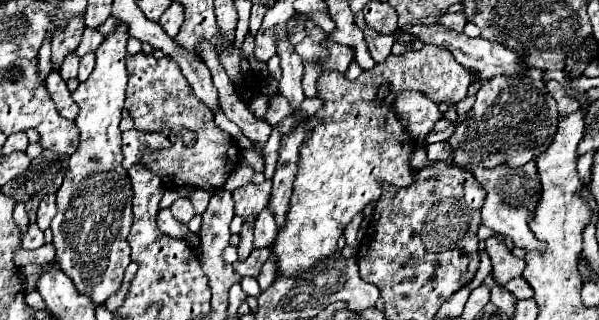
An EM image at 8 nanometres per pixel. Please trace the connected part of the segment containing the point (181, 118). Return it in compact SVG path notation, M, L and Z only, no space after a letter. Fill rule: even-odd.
M143 52L135 56L127 56L127 72L129 72L129 86L127 86L127 98L125 108L129 110L129 116L135 120L137 130L145 132L159 132L163 128L171 130L175 134L175 144L165 150L157 150L153 154L145 154L141 162L157 174L167 188L181 188L181 186L203 186L211 184L219 188L227 176L239 166L239 146L235 140L215 126L213 112L205 110L197 98L193 98L193 90L189 90L189 82L185 82L185 76L181 76L181 70L177 64L163 56L161 60L147 56ZM189 128L197 132L195 146L183 146L179 142L179 130Z

